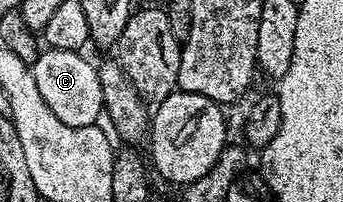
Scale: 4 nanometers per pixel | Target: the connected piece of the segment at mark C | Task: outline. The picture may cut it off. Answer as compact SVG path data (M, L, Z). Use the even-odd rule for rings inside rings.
M41 50L35 64L31 66L34 85L38 85L38 93L42 93L42 101L50 105L54 117L71 127L91 127L97 122L105 110L102 85L99 84L97 68L84 60L79 51Z

